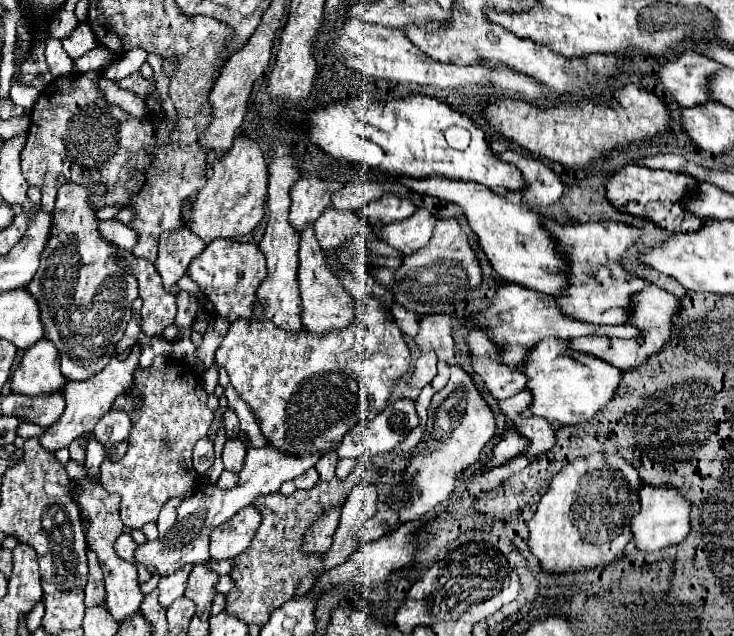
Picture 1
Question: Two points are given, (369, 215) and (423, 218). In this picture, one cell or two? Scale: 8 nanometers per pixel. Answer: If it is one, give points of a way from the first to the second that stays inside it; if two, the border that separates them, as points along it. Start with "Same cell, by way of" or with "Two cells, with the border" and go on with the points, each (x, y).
Two cells, with the border (385, 225), (391, 224), (392, 222), (398, 220), (405, 220), (406, 218), (409, 218), (410, 216), (412, 216), (412, 214), (414, 214), (418, 206)

